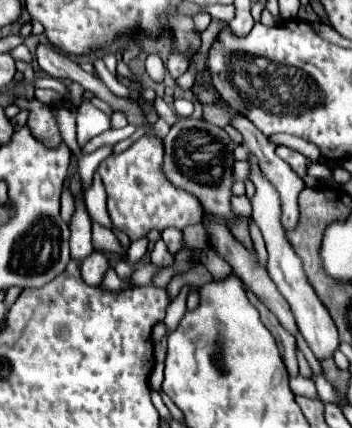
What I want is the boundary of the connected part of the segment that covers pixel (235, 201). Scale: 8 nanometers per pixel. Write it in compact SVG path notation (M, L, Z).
M231 197L231 211L235 215L249 217L251 215L251 203L247 197Z

